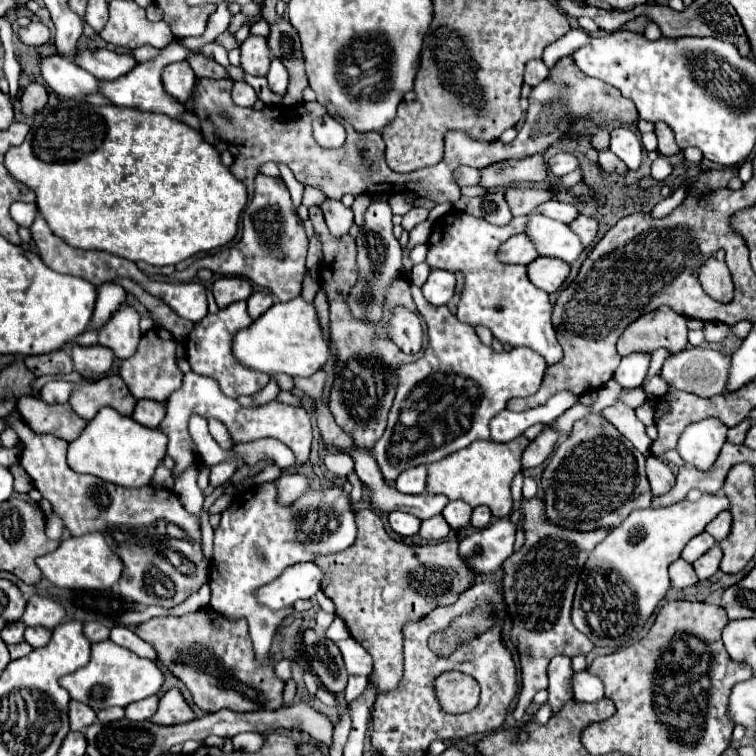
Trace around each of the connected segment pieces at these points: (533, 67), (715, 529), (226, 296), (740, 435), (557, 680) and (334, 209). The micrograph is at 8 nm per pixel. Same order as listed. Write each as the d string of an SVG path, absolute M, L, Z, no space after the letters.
M531 60L531 62L527 63L524 71L524 83L529 84L531 87L535 87L537 82L543 82L543 80L545 80L547 72L549 72L549 68L545 66L543 60Z
M729 510L719 512L719 514L705 526L705 530L707 530L715 540L723 540L723 538L729 534L729 530L731 530L731 514L729 514Z
M221 276L213 282L211 288L213 288L213 296L219 308L225 308L237 300L247 300L253 292L251 282L237 276Z
M743 420L743 422L737 424L735 428L731 428L731 430L727 432L727 442L731 442L731 444L743 444L743 438L745 438L745 432L747 432L749 426L751 426L751 424L747 424L747 422Z
M555 656L549 664L549 700L551 712L557 714L567 700L573 698L573 686L571 686L573 670L571 670L571 658L567 656Z
M325 200L321 204L321 210L323 210L323 216L325 216L325 222L329 226L331 236L343 238L345 234L349 234L351 226L353 226L353 212L351 212L351 208L343 206L337 200Z

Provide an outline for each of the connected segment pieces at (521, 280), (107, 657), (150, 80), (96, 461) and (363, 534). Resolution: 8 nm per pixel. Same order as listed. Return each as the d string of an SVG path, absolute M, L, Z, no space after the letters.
M449 212L433 224L429 238L427 262L431 268L461 270L465 274L465 288L457 304L457 318L471 326L487 326L501 344L527 346L541 354L547 366L557 364L563 358L563 350L555 338L551 324L549 294L535 288L525 272L525 266L499 264L495 252L503 240L519 234L525 224L525 216L513 218L507 226L493 226L487 220L475 218L465 212Z
M111 640L95 642L91 646L91 662L73 674L59 678L59 684L71 694L73 700L91 706L93 710L101 710L107 706L127 706L131 702L153 696L163 686L165 676L153 660L139 658L135 652L129 652Z
M173 40L167 48L163 48L163 52L155 60L141 62L129 74L125 74L125 76L121 76L121 78L117 78L113 82L103 80L103 92L101 94L107 96L111 100L111 104L115 104L115 106L127 106L127 108L137 108L137 110L145 110L145 112L159 112L159 114L167 114L167 116L171 116L175 120L181 120L183 114L187 112L187 108L177 98L167 94L167 90L165 90L165 86L161 82L161 70L169 62L185 60L187 54L189 54L189 50Z
M101 408L93 420L89 420L83 434L69 444L67 464L73 472L91 474L105 482L125 486L125 488L139 488L151 482L155 468L165 458L167 436L163 436L157 428L147 428L135 422L131 416L123 416L113 408Z
M370 509L355 511L355 522L357 540L353 546L337 554L317 554L313 562L323 570L321 590L335 602L335 612L343 616L351 636L373 656L369 684L375 684L377 694L383 694L399 686L403 678L405 624L425 618L439 606L453 604L473 580L455 552L455 540L423 546L397 542L389 538L382 520Z

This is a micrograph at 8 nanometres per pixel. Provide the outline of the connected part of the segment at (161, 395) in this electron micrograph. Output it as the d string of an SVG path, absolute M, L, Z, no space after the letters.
M155 326L153 330L149 330L147 334L141 336L137 352L131 358L121 362L119 376L125 380L125 384L129 386L129 392L137 400L149 398L149 400L165 402L175 390L179 390L183 386L183 372L175 364L177 344L179 342L175 340L175 336L171 336L171 332L167 332L161 326Z

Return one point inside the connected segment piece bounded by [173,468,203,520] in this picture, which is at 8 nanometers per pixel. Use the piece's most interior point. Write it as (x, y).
(186, 488)

